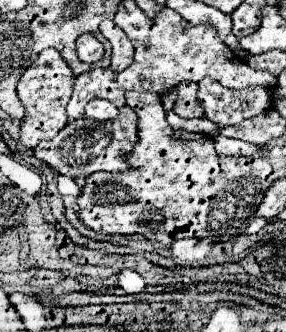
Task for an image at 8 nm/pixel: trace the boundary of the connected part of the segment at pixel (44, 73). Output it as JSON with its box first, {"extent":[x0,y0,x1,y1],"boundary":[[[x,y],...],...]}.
{"extent":[18,50,74,148],"boundary":[[[42,50],[38,58],[34,60],[32,66],[26,68],[26,72],[18,80],[18,98],[22,106],[26,108],[26,120],[22,122],[20,128],[20,144],[26,148],[34,148],[40,140],[50,140],[58,134],[60,128],[66,126],[68,116],[66,116],[66,104],[72,96],[72,86],[74,86],[74,72],[68,68],[64,58],[54,50]]]}

